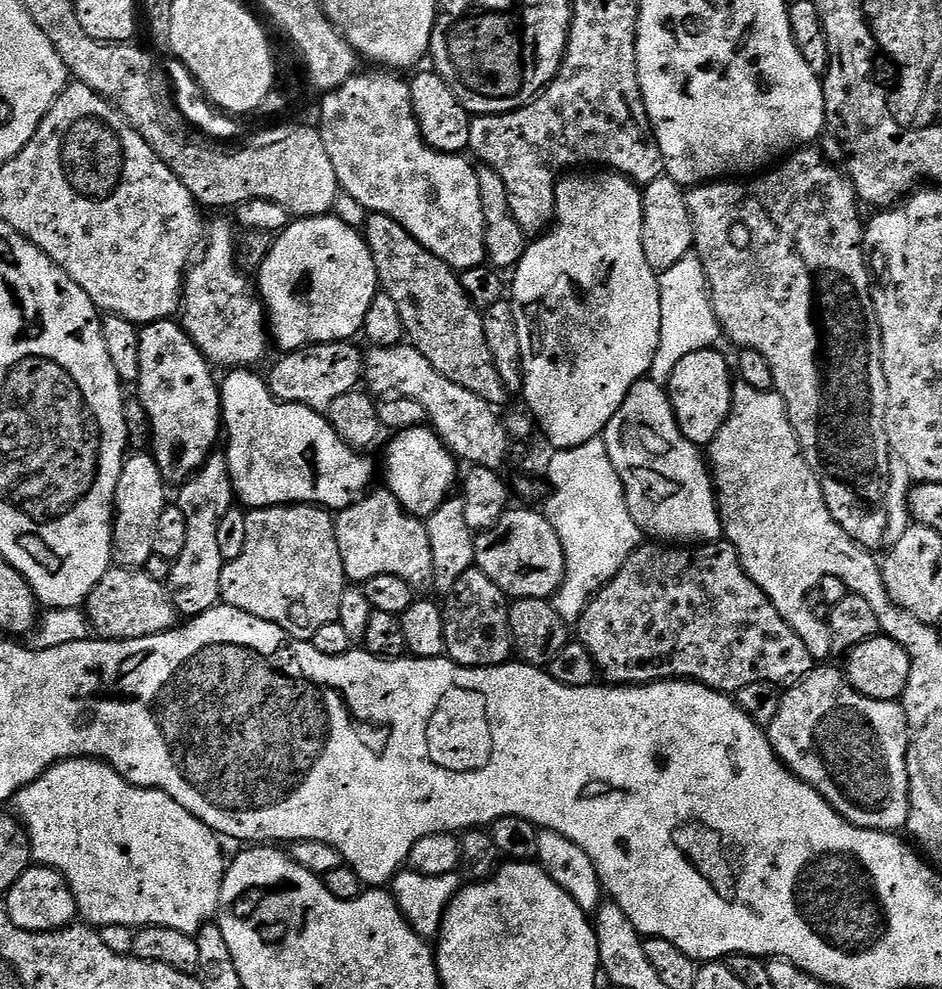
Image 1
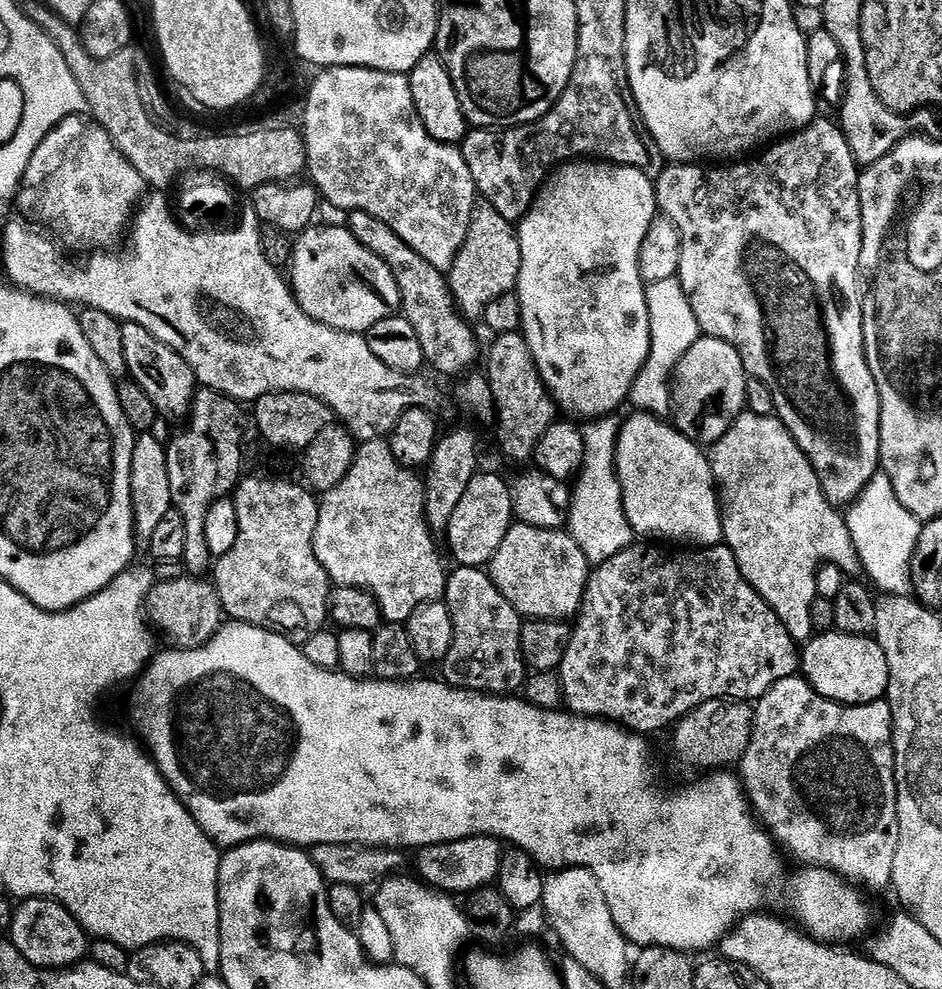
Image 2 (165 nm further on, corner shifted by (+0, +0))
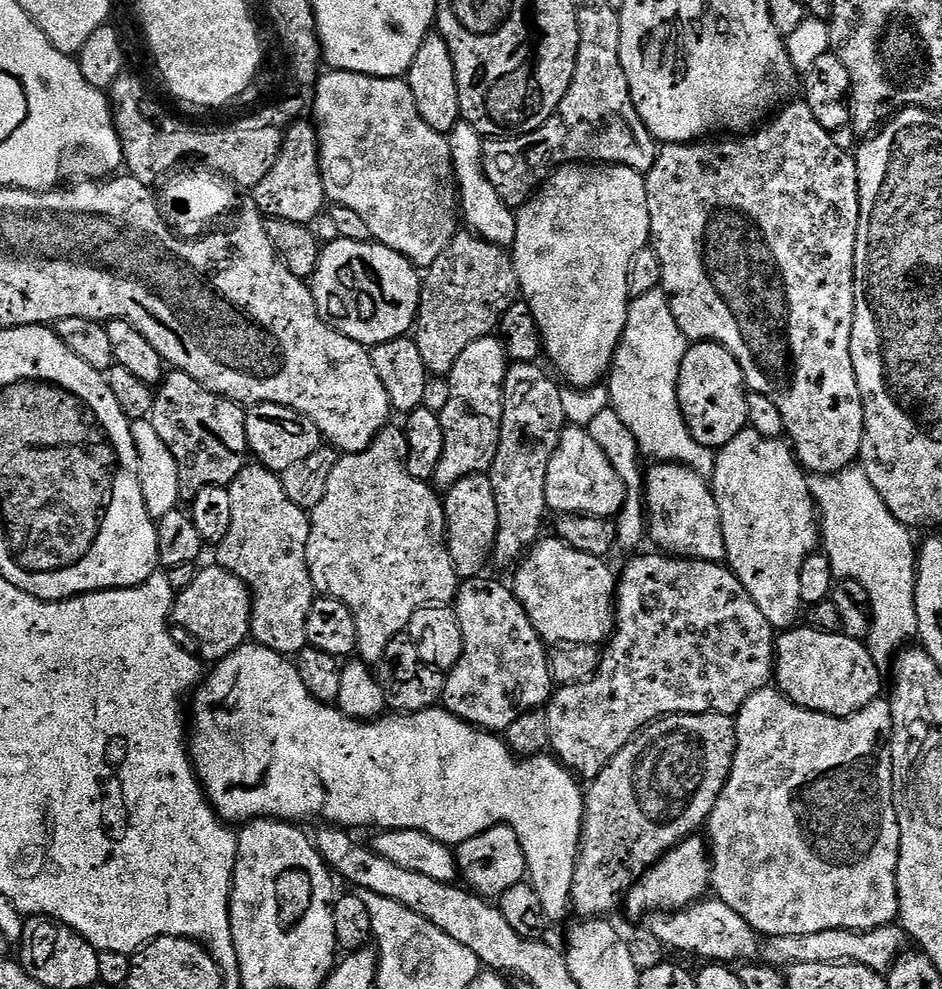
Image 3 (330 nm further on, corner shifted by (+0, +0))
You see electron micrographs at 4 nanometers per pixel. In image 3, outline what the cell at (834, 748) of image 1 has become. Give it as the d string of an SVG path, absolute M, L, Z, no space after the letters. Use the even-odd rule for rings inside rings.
M769 686L766 688L759 688L757 692L750 694L750 698L746 698L746 702L740 707L739 712L735 713L734 719L736 722L736 753L734 754L734 762L732 763L732 769L730 770L730 778L726 782L726 786L722 790L722 794L714 806L714 810L708 815L708 823L706 825L706 833L708 832L709 836L707 836L707 839L710 841L711 891L715 893L722 902L726 902L731 908L738 910L743 916L747 916L749 921L751 921L761 933L767 934L768 936L789 936L790 934L805 936L806 934L818 934L818 930L836 930L838 928L850 928L854 929L855 932L869 932L871 928L880 928L883 924L893 923L900 914L898 882L896 881L896 875L898 874L898 858L900 857L900 823L898 822L898 814L896 813L894 770L892 769L891 703L889 703L887 699L881 698L874 702L870 702L870 704L862 710L851 712L848 716L831 716L829 712L815 712L810 708L804 708L803 705L796 704L791 697L781 692L779 687Z

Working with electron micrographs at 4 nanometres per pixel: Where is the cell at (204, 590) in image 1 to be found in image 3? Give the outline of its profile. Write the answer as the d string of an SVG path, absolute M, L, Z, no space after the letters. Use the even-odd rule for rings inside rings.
M169 371L158 385L151 421L178 462L180 494L191 502L207 484L229 485L249 463L245 409L234 400L202 387L190 374Z

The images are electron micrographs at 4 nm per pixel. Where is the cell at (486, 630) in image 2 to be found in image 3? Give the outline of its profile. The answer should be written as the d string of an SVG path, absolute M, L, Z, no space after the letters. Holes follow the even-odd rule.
M485 574L465 579L457 587L454 601L456 617L462 626L462 658L447 673L444 681L443 707L455 713L460 720L485 730L506 730L524 712L545 705L554 691L554 681L548 669L548 648L534 630L530 618L515 591L500 580L491 580Z

